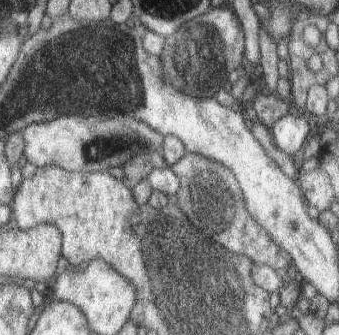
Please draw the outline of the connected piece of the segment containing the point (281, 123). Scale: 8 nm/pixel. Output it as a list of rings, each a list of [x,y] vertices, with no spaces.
[[[285,114],[283,118],[279,118],[271,128],[271,136],[273,142],[277,146],[277,150],[281,150],[287,156],[293,156],[295,152],[301,150],[309,130],[313,124],[307,124],[307,120],[303,116],[293,116],[293,114]]]

